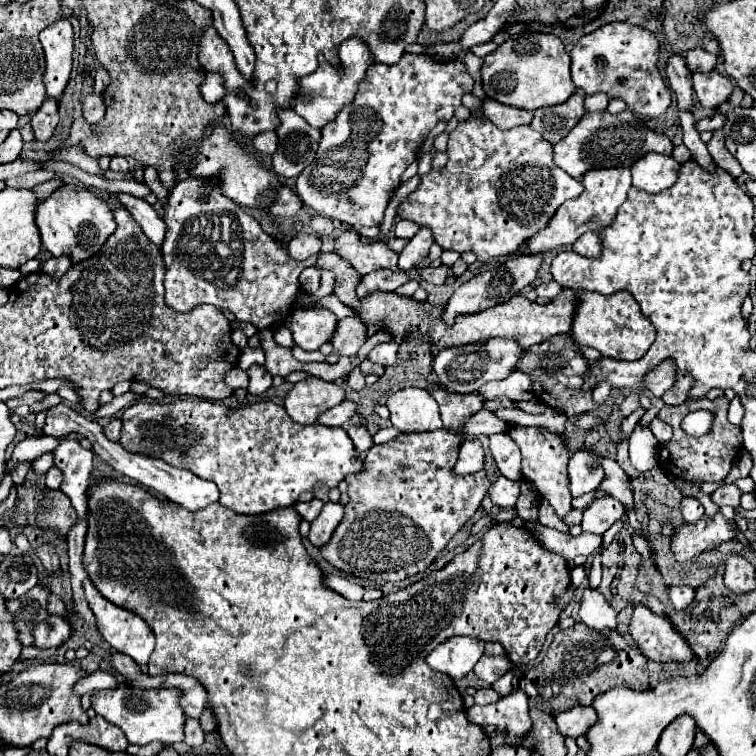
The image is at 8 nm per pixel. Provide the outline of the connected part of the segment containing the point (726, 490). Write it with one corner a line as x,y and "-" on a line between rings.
731,483
731,485
723,485
719,487
713,495
711,495
711,501
719,507
723,505
731,505
731,507
739,507
739,497
741,497
741,491

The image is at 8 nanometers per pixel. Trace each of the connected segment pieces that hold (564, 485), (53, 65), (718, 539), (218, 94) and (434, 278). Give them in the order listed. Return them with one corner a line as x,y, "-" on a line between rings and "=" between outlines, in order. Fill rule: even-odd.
513,425
509,429
509,435
519,445
523,455
523,461
521,461
523,479
533,483
543,499
547,500
555,509
555,513
563,519
571,511
571,499
573,499
569,493
569,479
567,479
569,453
567,453
567,447
563,445
563,439
557,433
551,433
547,429
521,427
521,425
-
565,503
567,503
567,511
565,511
=
61,17
53,25
45,27
39,35
39,41
45,51
47,69
45,69
45,87
47,97
59,99
69,75
71,75
71,61
73,61
73,27
69,17
=
717,513
713,519
701,517
697,523
685,523
673,533
673,553
679,563
693,561
701,551
713,549
723,541
735,539
733,525
=
207,73
203,83
201,83
201,95
205,97
205,101
213,103
213,101
221,101
225,95
223,89
223,79
217,73
=
439,265
439,267
423,267
423,269
417,269
419,277
427,283
433,283
433,285
443,285
445,279
447,279
447,273
449,273
449,267
447,265

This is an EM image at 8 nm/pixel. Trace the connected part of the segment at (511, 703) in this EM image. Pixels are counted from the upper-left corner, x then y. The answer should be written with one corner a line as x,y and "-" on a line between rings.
511,691
509,695
503,695
497,703
473,705
467,709
467,721
473,725
479,725
479,727
495,725
497,731
509,733
509,737
491,739
493,747
501,745
501,743
519,745
523,735
531,729
527,695
521,691

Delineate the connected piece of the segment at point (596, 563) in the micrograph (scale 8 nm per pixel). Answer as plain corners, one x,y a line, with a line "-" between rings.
601,555
594,556
590,572
587,577
590,587
597,588
602,579

